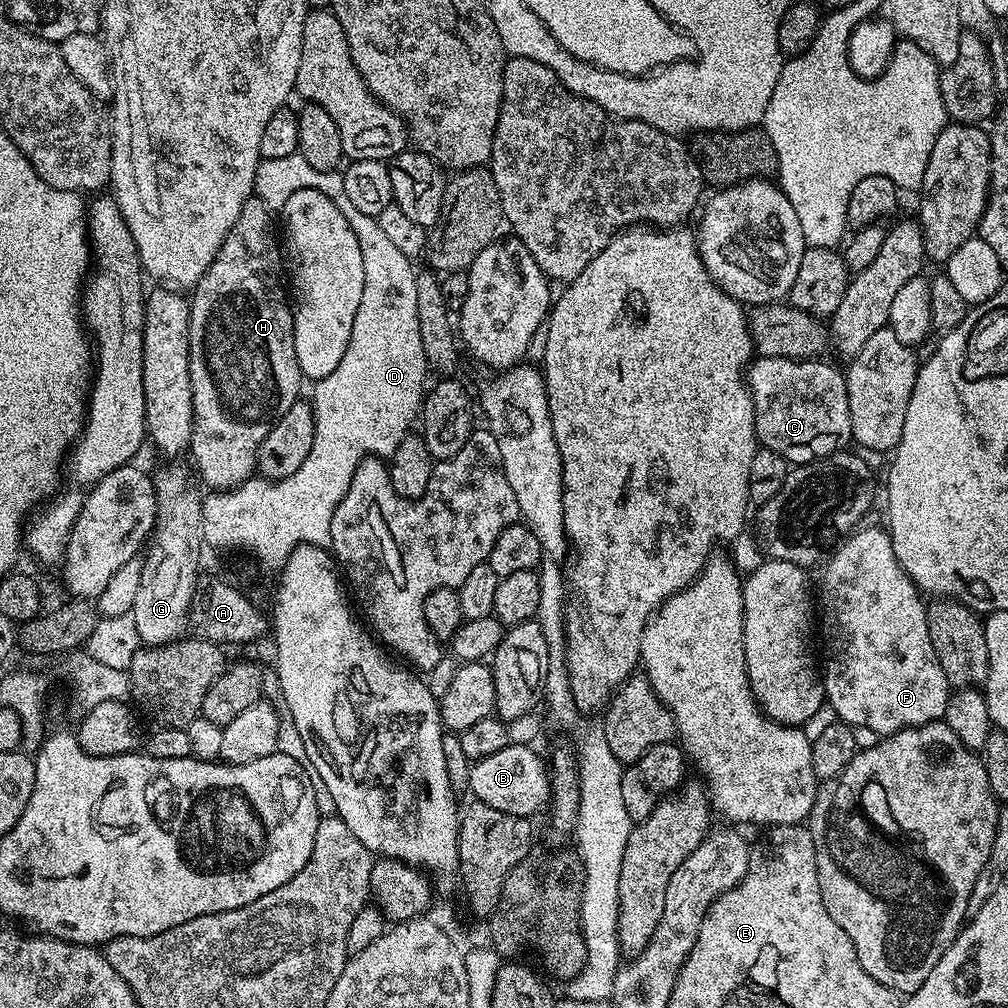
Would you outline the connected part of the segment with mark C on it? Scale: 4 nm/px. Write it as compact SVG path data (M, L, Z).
M757 355L746 373L756 415L756 439L792 466L825 460L853 443L845 373L822 361Z

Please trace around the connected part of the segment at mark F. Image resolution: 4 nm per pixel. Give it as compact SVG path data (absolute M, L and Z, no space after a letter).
M883 527L866 528L862 532L856 530L851 533L827 557L828 565L824 568L824 589L818 592L818 600L828 607L828 621L824 624L824 636L828 639L828 657L822 660L822 679L824 681L824 694L826 702L835 710L837 717L843 723L857 728L858 726L870 726L870 730L878 730L881 738L890 736L894 732L900 732L904 728L917 728L923 724L935 724L943 721L944 711L948 705L950 685L946 674L942 674L942 666L938 666L938 658L934 654L934 646L930 646L930 630L928 629L928 610L925 601L917 586L902 570L896 555L892 538Z

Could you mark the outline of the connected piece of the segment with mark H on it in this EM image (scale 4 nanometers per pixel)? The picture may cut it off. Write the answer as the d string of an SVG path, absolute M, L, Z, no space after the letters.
M253 194L248 197L248 201L242 206L242 210L238 214L238 218L234 222L234 226L230 226L230 234L226 234L226 238L222 242L222 246L218 250L218 254L214 258L214 262L210 262L210 266L206 270L206 274L202 274L202 278L196 283L196 287L190 296L190 326L188 327L188 357L190 358L190 386L192 387L192 443L190 445L190 456L196 459L196 468L200 471L200 476L209 485L207 486L212 490L231 490L238 484L244 483L253 475L256 466L256 455L260 449L260 443L266 438L266 434L270 434L270 430L278 422L278 418L282 418L282 414L286 414L286 410L290 410L290 406L294 406L294 402L301 395L300 383L302 383L302 377L300 374L300 367L298 366L298 358L296 357L296 351L294 350L294 322L292 321L293 309L290 307L289 297L286 295L286 288L280 285L280 276L282 280L282 260L280 264L280 252L282 256L282 244L276 241L276 228L278 232L278 224L272 221L274 216L273 209L265 206L264 201L259 196Z

